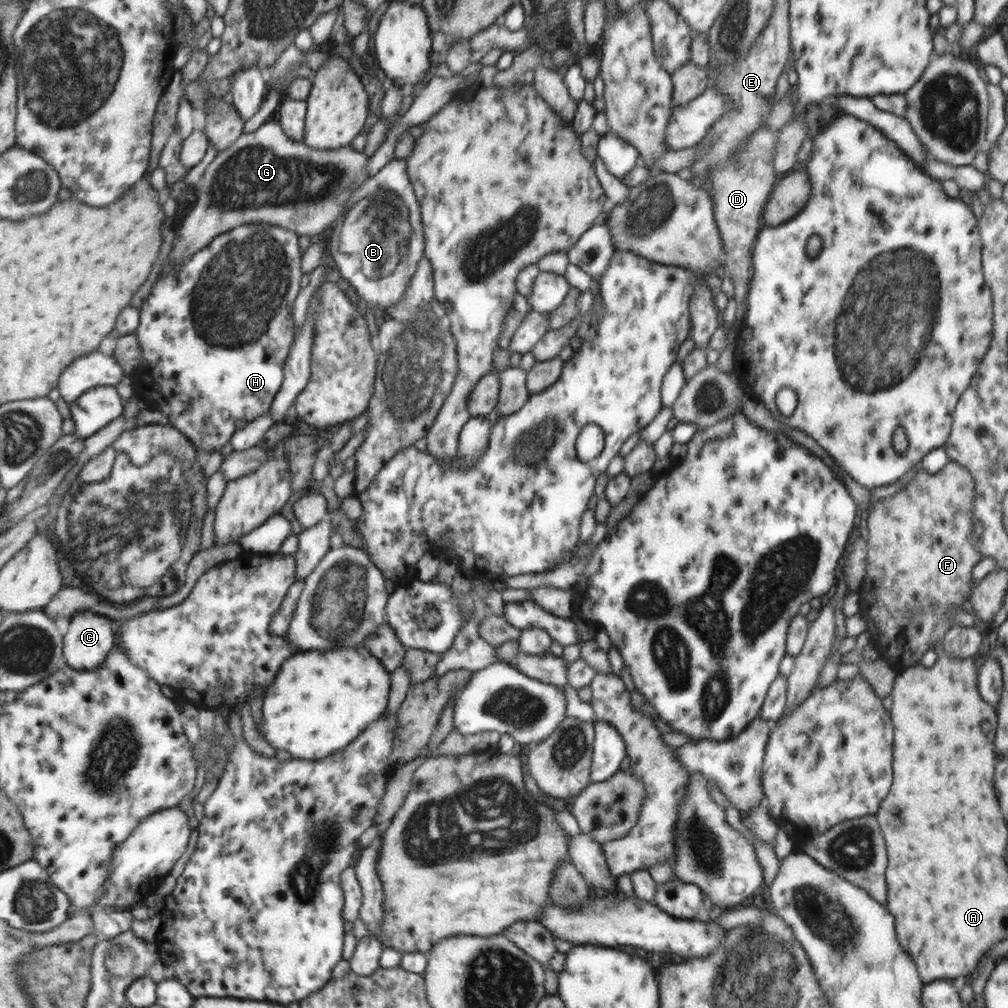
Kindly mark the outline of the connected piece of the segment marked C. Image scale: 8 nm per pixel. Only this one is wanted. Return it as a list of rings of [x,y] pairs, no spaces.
[[[77,612],[70,618],[70,626],[64,636],[66,665],[75,670],[100,668],[116,646],[113,620],[107,614]]]

